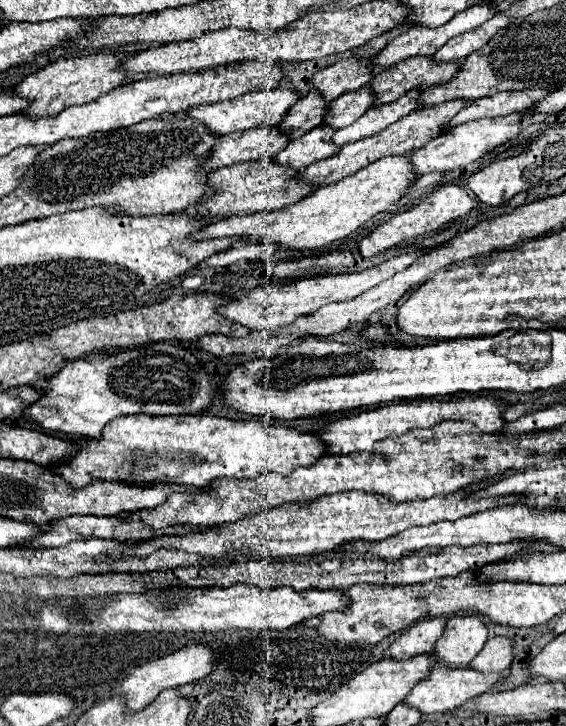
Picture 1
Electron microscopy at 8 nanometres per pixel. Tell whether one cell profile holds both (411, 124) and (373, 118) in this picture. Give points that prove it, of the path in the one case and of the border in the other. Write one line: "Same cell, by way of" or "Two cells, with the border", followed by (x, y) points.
Two cells, with the border (343, 146), (355, 143), (374, 133), (382, 132), (386, 127), (398, 121), (398, 119), (418, 109), (419, 106)

